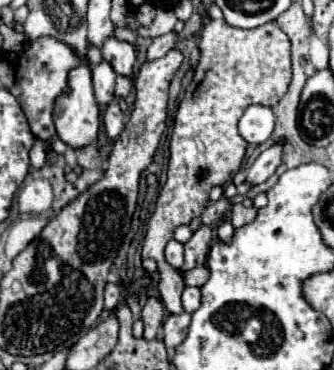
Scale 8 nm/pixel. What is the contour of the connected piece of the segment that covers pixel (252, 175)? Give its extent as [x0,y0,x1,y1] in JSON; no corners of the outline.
[245,146,281,186]

